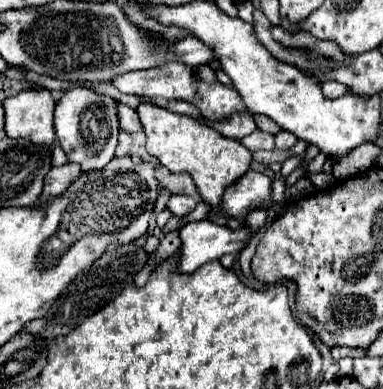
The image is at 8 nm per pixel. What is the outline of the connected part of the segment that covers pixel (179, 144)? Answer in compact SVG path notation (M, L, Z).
M138 96L136 112L140 116L140 122L148 138L146 150L154 158L158 158L158 162L166 166L170 172L188 172L194 178L198 194L210 206L218 206L224 188L234 184L250 168L252 152L242 142L222 136L218 130L206 126L198 118L170 112L166 108L156 106L150 98L140 98L140 96Z

